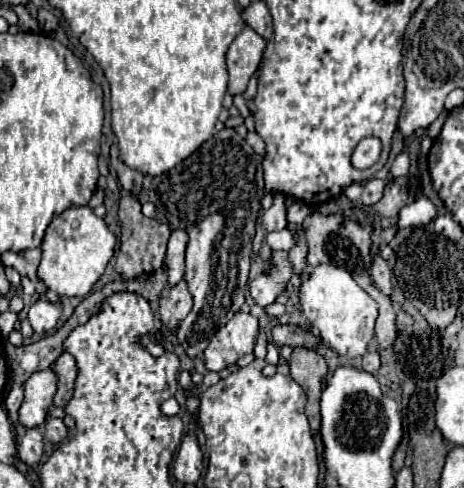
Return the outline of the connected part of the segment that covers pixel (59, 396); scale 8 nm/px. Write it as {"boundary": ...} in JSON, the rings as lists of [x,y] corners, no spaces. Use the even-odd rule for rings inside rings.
{"boundary":[[[63,352],[57,358],[53,370],[59,376],[59,388],[57,388],[57,394],[55,394],[55,406],[63,408],[73,398],[75,378],[77,378],[77,362],[75,362],[75,358],[71,358],[71,354]]]}

